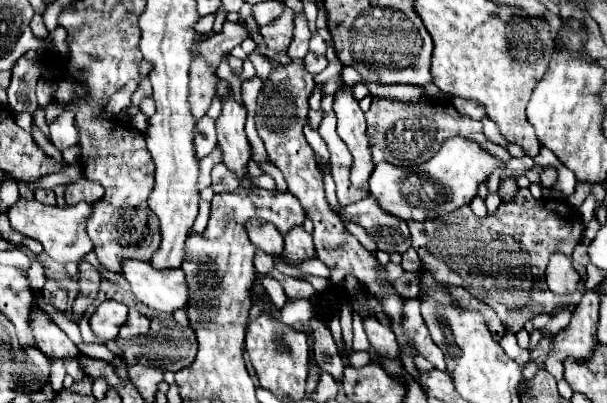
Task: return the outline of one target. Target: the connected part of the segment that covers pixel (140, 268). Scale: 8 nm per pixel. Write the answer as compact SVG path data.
M124 260L124 278L130 282L134 296L152 310L174 314L188 306L188 282L182 270L156 270L150 262Z

